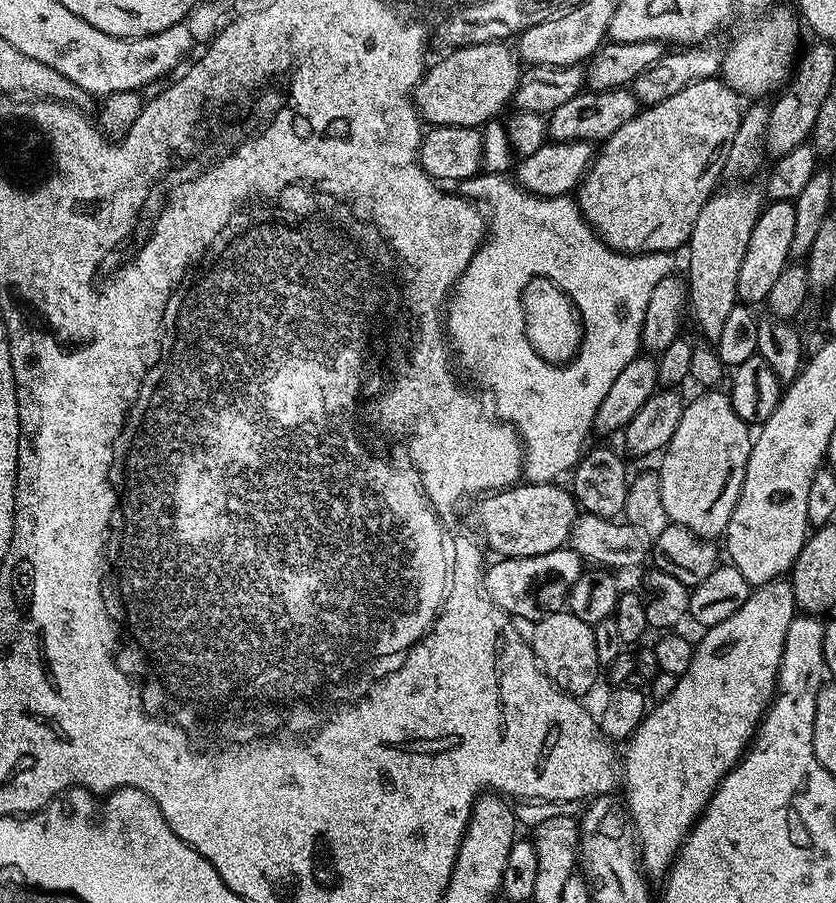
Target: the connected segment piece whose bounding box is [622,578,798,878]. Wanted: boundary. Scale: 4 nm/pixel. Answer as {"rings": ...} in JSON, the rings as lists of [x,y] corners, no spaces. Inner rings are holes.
{"rings":[[[791,579],[771,580],[753,587],[746,602],[742,602],[726,622],[718,622],[703,633],[700,641],[695,641],[690,670],[679,676],[670,696],[657,703],[628,737],[624,756],[622,752],[622,788],[624,784],[627,815],[632,817],[636,827],[640,862],[649,877],[663,877],[672,867],[689,830],[716,793],[716,787],[748,751],[756,729],[778,691],[786,630],[797,615]]]}

